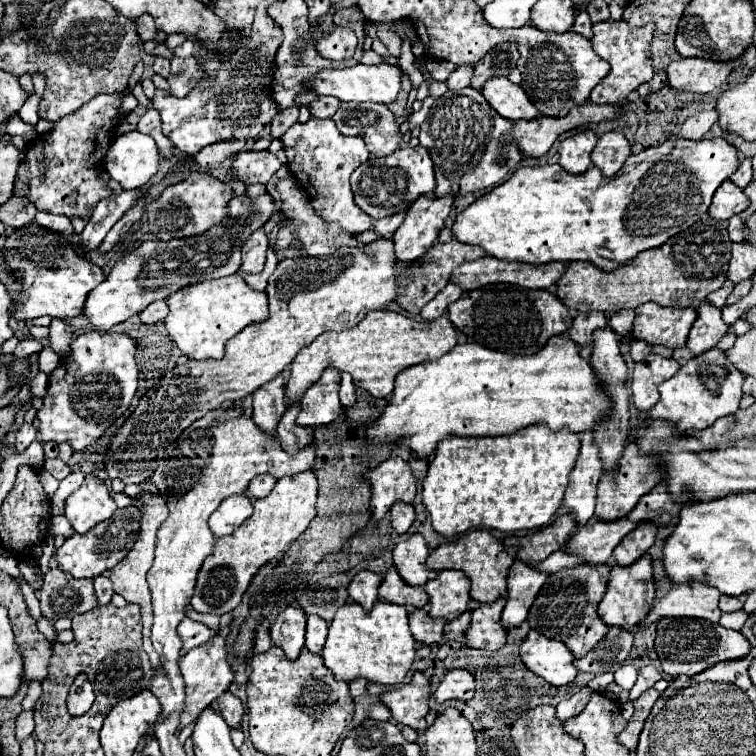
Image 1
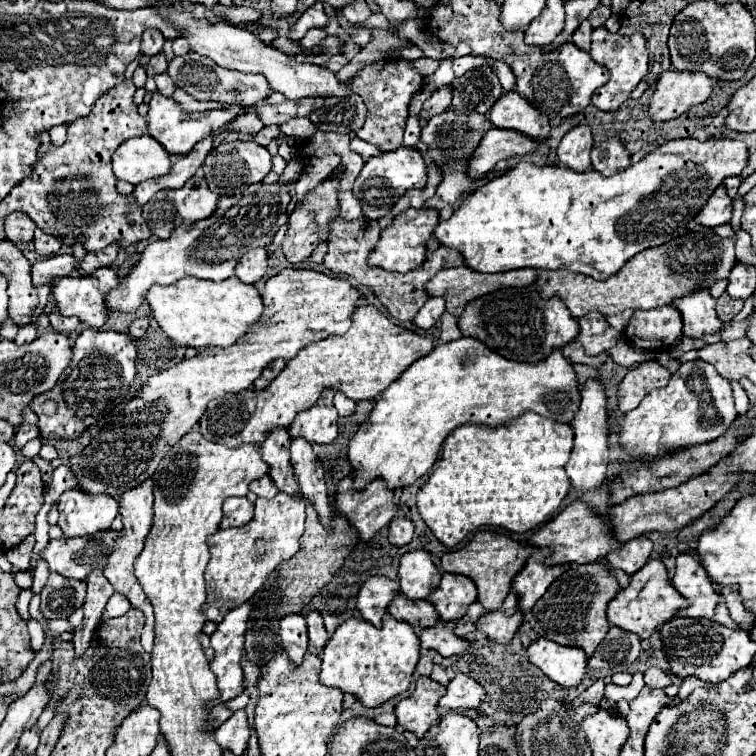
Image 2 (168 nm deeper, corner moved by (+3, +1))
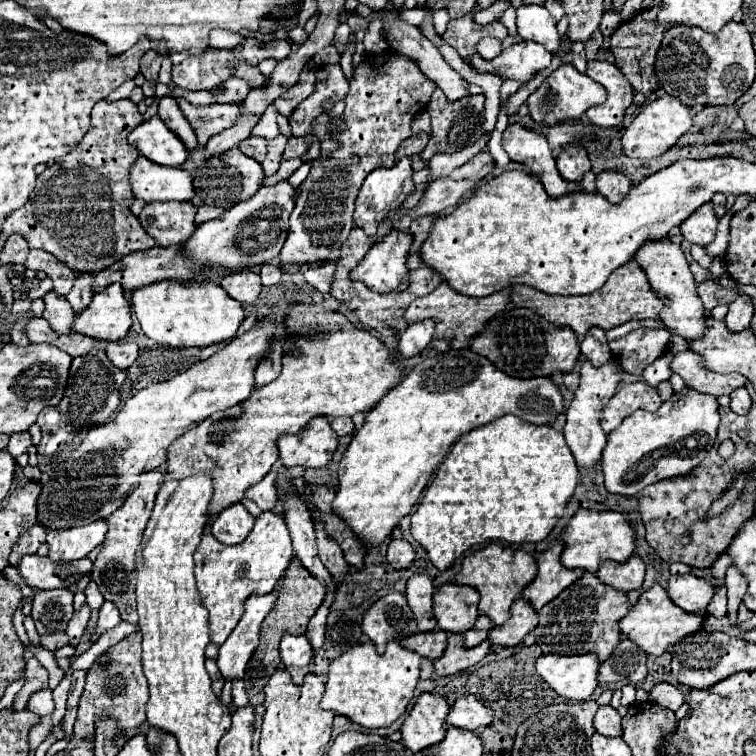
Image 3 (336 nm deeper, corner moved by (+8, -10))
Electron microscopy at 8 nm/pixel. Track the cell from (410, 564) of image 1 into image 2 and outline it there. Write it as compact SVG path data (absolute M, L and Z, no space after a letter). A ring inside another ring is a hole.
M412 550L400 558L398 582L406 598L412 598L412 600L428 598L428 592L432 592L432 588L440 584L440 578L442 574L434 566L430 552Z

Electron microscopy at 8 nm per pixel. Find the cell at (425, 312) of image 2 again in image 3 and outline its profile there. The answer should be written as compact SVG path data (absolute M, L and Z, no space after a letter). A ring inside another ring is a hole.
M431 319L423 321L423 323L415 323L409 325L401 335L399 335L399 345L397 351L401 353L403 359L411 359L415 355L419 355L423 349L427 349L431 335L435 331L435 325L431 323Z

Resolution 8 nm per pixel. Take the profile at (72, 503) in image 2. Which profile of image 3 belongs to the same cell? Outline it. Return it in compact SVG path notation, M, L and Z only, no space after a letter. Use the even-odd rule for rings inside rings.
M99 519L95 523L83 525L83 527L71 527L67 531L49 531L47 533L47 545L49 553L47 557L51 561L77 561L87 557L95 547L99 547L105 539L107 523L105 519Z

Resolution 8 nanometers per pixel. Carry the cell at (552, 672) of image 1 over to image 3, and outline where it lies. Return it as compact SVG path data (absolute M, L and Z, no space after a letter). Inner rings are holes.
M595 653L585 655L541 655L537 659L537 673L557 691L557 695L575 701L587 701L597 689L599 657Z

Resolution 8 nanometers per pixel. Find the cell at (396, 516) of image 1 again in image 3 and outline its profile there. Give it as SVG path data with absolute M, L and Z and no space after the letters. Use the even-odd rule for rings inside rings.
M391 539L387 559L395 569L407 569L415 561L415 549L405 539Z

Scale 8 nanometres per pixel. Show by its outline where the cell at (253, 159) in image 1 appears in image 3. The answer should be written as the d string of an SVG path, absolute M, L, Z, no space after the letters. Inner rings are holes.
M233 147L233 149L229 149L229 151L221 153L221 155L209 157L203 165L199 165L195 169L193 183L195 183L195 193L197 193L201 203L229 209L235 203L253 197L257 193L257 189L259 189L261 179L263 179L261 165L255 159L243 155L237 147Z

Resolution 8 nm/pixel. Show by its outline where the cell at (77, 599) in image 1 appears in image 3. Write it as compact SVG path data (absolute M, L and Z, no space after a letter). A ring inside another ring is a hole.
M37 591L33 597L33 621L39 635L53 635L67 629L73 617L73 591Z

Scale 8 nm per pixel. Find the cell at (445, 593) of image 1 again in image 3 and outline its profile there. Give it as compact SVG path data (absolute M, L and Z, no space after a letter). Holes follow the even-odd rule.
M447 583L437 587L433 595L433 615L441 631L447 633L465 633L469 631L477 617L479 593L469 585Z

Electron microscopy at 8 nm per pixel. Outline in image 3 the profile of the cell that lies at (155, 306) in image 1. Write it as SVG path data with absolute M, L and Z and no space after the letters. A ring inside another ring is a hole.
M125 341L125 343L107 343L105 345L105 353L109 357L109 361L117 367L117 369L129 369L133 365L133 361L137 359L137 343L133 341Z

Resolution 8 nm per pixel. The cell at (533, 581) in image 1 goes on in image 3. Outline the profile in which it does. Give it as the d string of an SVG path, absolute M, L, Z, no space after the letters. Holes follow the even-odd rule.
M553 543L551 549L547 549L545 553L539 555L537 579L533 579L523 591L523 597L527 601L531 601L537 611L543 605L547 605L551 599L555 599L563 589L573 585L585 573L581 569L563 567L561 551L563 551L563 543Z

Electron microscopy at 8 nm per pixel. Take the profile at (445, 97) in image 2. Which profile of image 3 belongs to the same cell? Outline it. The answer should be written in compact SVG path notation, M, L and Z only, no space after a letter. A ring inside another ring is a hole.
M413 135L411 139L407 139L407 143L401 143L401 147L399 147L397 155L395 155L395 157L397 157L397 161L399 161L401 157L419 155L419 153L425 149L427 139L429 139L429 135Z

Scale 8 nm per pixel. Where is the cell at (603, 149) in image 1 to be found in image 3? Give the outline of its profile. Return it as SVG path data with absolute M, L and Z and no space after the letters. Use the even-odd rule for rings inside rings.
M603 171L597 175L597 191L611 203L619 203L627 197L631 183L619 171Z

